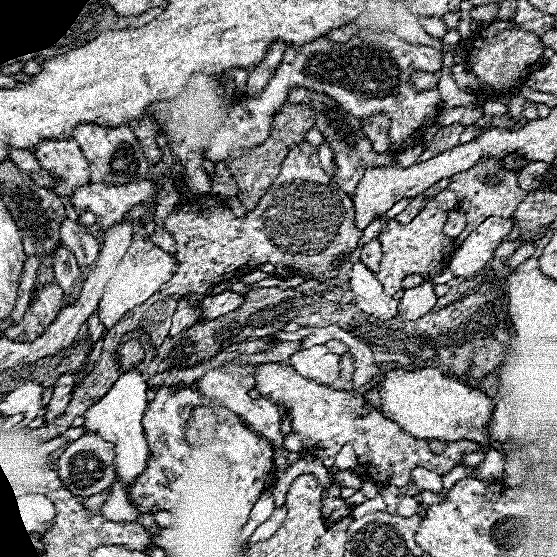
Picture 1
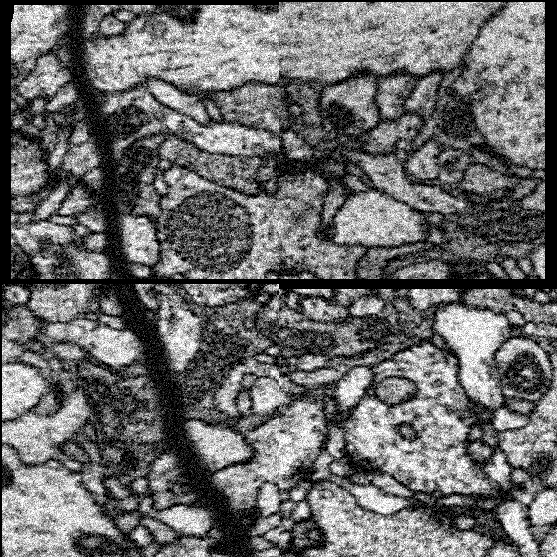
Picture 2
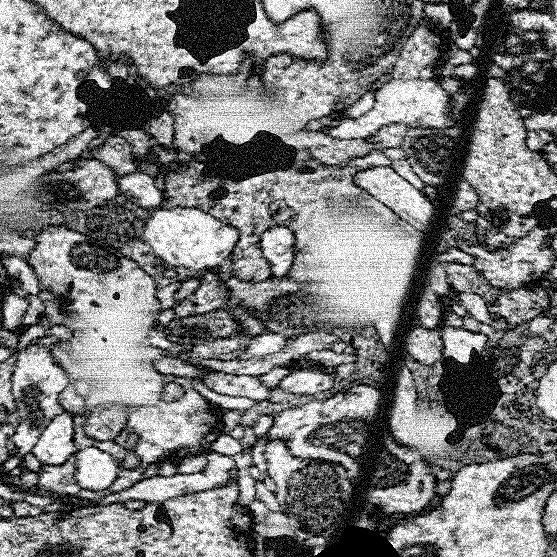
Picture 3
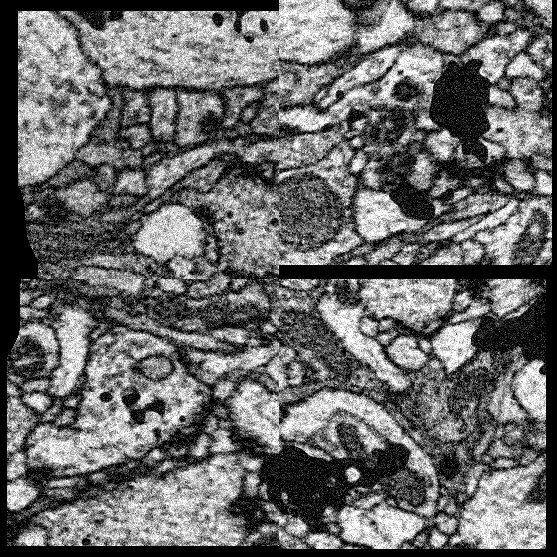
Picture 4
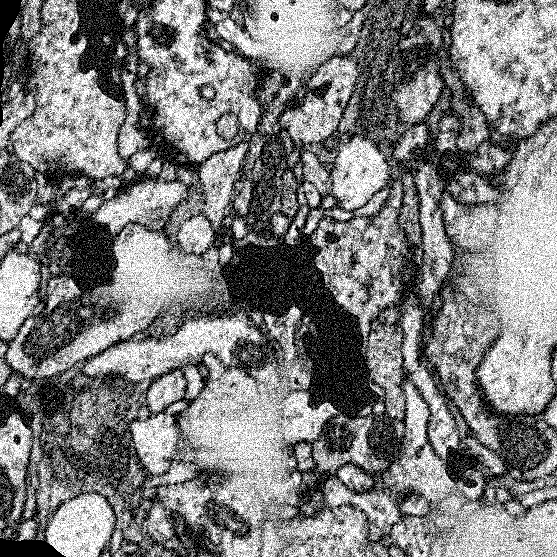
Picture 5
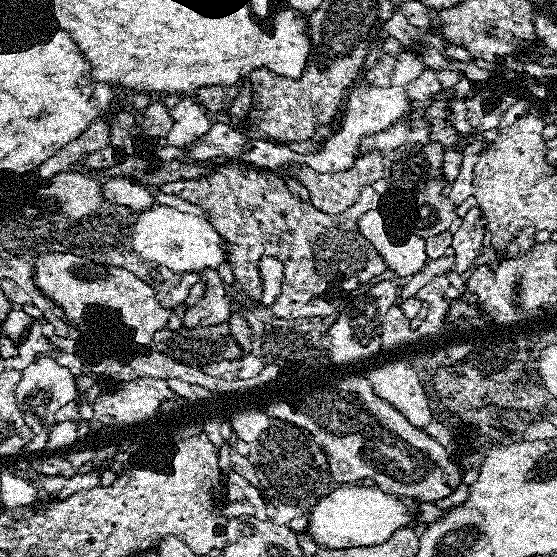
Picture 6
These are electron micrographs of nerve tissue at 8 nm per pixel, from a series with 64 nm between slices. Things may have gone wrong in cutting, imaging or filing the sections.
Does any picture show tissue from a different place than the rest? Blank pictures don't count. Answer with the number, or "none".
none

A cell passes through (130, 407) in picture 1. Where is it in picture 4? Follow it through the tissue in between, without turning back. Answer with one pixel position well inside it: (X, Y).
(74, 324)

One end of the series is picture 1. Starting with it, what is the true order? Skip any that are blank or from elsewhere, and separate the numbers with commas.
1, 2, 4, 5, 6, 3

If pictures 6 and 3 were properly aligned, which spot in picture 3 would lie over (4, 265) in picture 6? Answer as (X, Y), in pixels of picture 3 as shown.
(11, 246)

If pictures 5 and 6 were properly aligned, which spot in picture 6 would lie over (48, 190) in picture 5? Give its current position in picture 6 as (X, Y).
(243, 501)

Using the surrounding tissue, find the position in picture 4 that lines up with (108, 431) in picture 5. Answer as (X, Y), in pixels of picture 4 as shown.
(460, 394)

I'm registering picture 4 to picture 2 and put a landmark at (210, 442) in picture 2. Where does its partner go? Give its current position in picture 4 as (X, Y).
(327, 419)

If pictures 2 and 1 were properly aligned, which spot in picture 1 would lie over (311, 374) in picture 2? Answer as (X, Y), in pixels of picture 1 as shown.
(255, 356)

